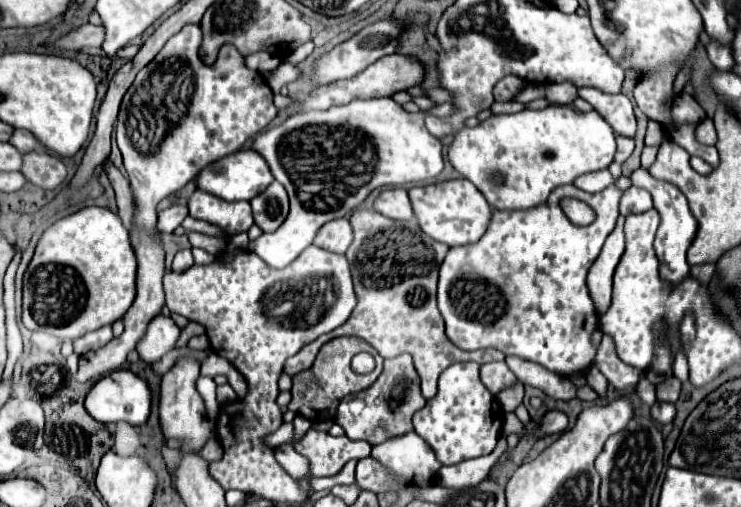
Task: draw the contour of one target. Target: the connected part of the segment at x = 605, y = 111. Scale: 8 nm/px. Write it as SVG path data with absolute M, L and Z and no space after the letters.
M582 88L578 90L580 98L590 102L594 110L612 126L614 134L634 138L636 134L636 118L632 110L632 102L622 96L608 96L596 88Z

